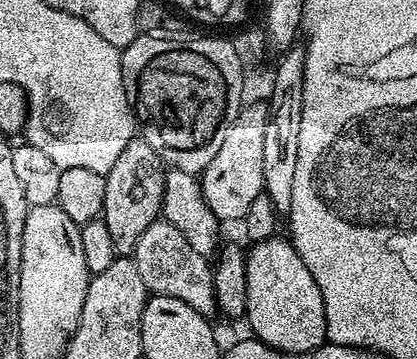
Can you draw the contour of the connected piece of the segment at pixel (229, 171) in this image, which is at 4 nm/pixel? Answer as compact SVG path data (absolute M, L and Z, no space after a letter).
M247 102L232 129L228 129L224 145L220 145L216 157L212 157L201 172L204 201L208 201L208 209L212 209L220 221L245 220L248 209L252 209L252 201L264 193L264 125L268 125L269 116L270 108L265 102Z

